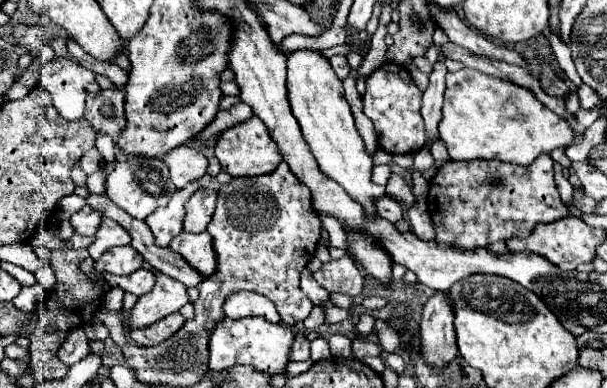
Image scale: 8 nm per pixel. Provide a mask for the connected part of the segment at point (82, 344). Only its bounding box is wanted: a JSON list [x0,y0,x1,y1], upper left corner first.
[57,327,89,365]

